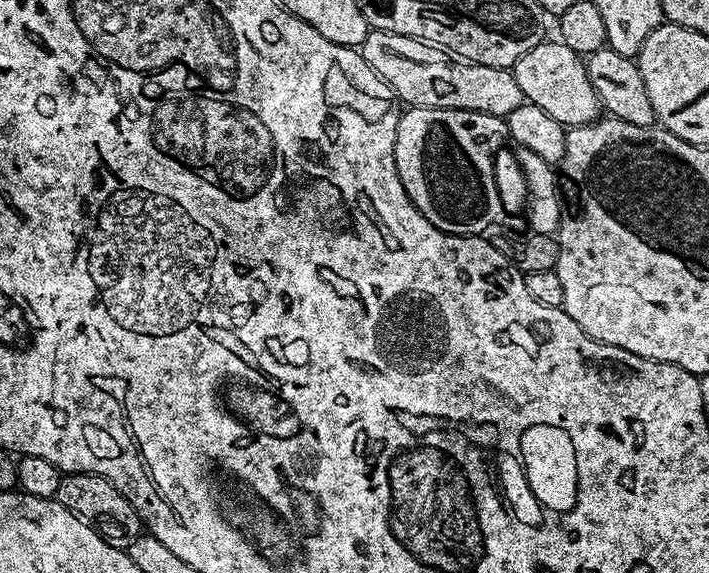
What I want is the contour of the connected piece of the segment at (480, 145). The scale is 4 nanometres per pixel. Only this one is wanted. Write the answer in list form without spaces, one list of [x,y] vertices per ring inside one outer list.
[[[408,108],[403,113],[398,122],[396,131],[396,145],[394,146],[394,158],[396,159],[396,169],[398,178],[406,190],[406,194],[414,202],[414,206],[434,227],[443,232],[448,232],[451,236],[478,236],[487,233],[487,228],[492,228],[500,219],[506,216],[502,202],[499,201],[498,188],[495,186],[494,160],[495,154],[505,147],[508,135],[507,121],[500,116],[482,114],[481,111],[458,110],[457,108]]]

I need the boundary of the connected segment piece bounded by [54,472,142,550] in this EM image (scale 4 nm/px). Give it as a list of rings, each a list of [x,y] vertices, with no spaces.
[[[70,472],[61,475],[58,490],[54,497],[74,518],[86,522],[90,530],[94,530],[104,541],[115,548],[127,549],[142,535],[140,516],[134,506],[122,495],[110,481],[92,472]]]

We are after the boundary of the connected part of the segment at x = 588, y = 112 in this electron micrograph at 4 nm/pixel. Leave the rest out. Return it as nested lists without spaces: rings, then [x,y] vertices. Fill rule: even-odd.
[[[545,42],[534,46],[530,54],[522,54],[511,68],[522,94],[529,104],[542,106],[550,118],[565,126],[591,124],[601,115],[602,105],[592,89],[588,69],[579,52],[570,50],[559,42]]]

